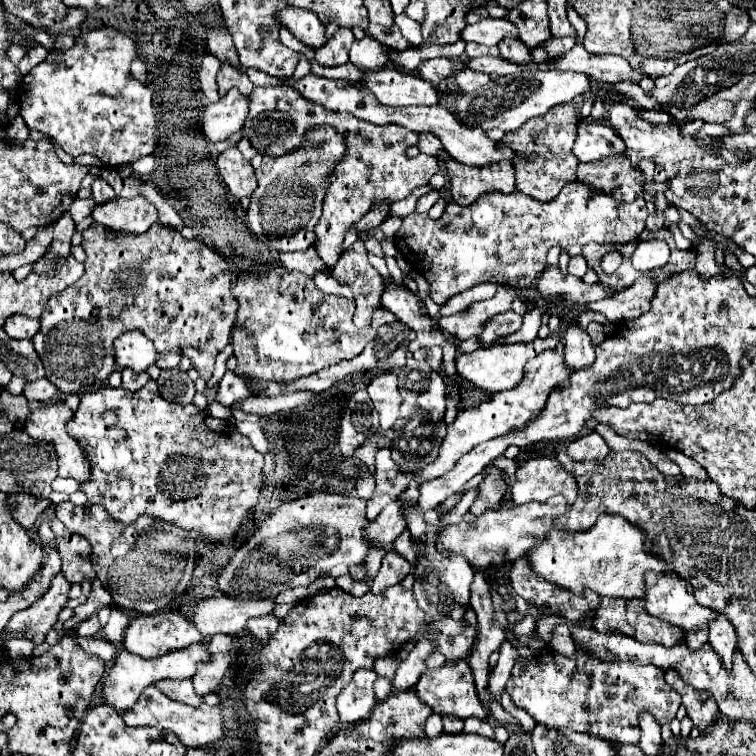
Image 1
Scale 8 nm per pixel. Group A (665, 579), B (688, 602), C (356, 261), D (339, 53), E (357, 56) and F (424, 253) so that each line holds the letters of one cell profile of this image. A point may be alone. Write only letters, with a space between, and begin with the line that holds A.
A B
C
D
E
F

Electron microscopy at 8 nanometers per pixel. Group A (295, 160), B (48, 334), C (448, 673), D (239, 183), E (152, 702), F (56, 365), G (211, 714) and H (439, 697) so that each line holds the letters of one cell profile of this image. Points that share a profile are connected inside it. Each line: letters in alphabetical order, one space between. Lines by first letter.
A
B F
C H
D
E G

